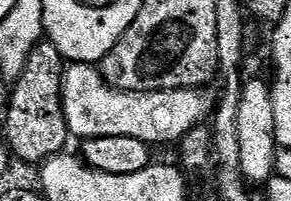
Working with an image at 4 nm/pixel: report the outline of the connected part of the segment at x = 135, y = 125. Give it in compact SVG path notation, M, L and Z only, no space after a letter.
M71 63L62 70L59 84L59 100L63 122L67 125L68 134L86 139L89 137L128 137L141 139L149 146L167 145L170 141L180 142L188 132L196 129L207 117L216 112L217 97L207 87L191 88L191 97L187 97L187 88L164 87L156 93L148 91L131 92L117 90L110 86L102 77L100 70L91 63Z

